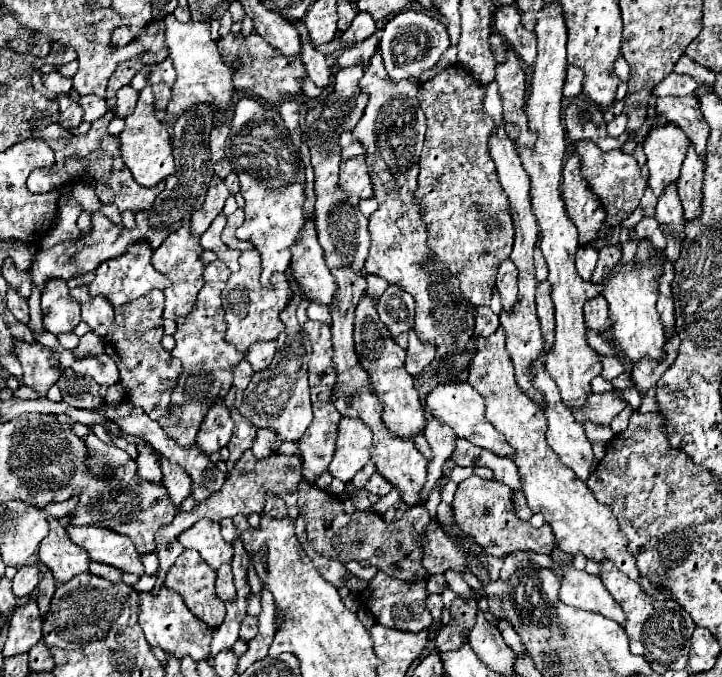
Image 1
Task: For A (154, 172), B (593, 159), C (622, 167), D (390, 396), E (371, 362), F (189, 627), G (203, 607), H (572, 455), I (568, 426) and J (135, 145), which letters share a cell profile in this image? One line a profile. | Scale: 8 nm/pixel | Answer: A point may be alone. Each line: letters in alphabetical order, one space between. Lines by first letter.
A J
B C
D E
F
G
H I

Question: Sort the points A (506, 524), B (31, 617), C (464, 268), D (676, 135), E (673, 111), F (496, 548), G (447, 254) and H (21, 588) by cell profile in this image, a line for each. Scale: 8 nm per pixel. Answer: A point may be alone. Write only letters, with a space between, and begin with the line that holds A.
A F
B
C G
D
E
H

